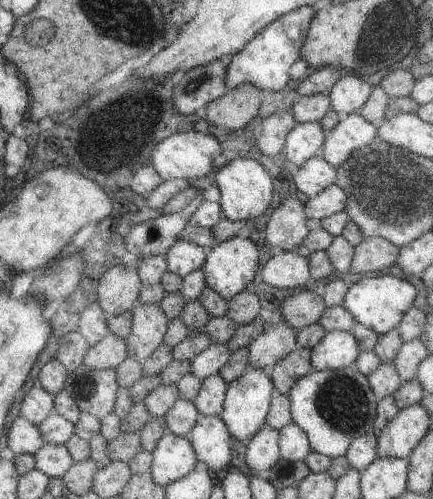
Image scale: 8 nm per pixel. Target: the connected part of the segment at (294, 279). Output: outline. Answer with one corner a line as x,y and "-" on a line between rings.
293,250
275,251
275,254
262,264
258,276
263,283
286,290
311,284
307,258

